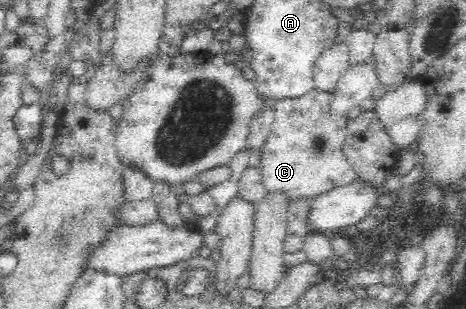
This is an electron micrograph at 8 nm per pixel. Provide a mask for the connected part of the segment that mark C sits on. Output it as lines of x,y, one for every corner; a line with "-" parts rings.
315,89
302,98
282,100
274,105
274,122
260,149
258,167
262,175
262,191
266,195
282,194
288,203
306,198
311,206
317,196
359,181
359,176
343,152
348,120
345,117
334,119
328,115
330,100
330,93

